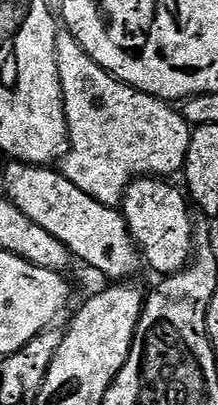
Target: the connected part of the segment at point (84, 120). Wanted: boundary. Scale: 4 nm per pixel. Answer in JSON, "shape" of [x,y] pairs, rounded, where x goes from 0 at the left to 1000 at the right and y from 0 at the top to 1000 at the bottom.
{"shape":[[[298,72],[257,84],[252,138],[280,190],[326,360],[280,395],[280,420],[294,437],[335,447],[353,467],[372,467],[372,477],[408,477],[408,486],[463,496],[463,506],[541,514],[583,459],[615,442],[638,442],[651,432],[803,432],[844,420],[885,314],[784,267],[798,262],[780,252],[670,235],[661,225],[560,205],[523,185],[463,170],[463,160],[445,160],[445,151],[427,151],[427,141],[408,141],[408,131],[390,131],[390,121],[372,121],[372,111]]]}

